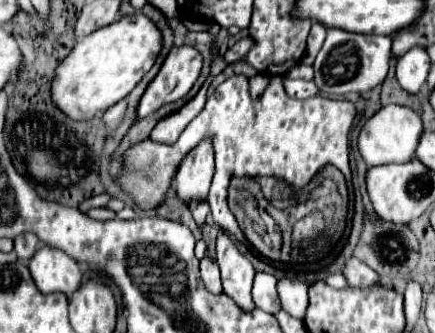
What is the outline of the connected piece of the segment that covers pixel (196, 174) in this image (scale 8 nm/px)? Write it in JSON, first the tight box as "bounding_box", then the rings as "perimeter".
{"bounding_box":[173,138,215,200],"perimeter":[[[209,138],[201,140],[179,164],[173,186],[183,200],[205,200],[209,184],[215,172],[213,162],[213,142]]]}

